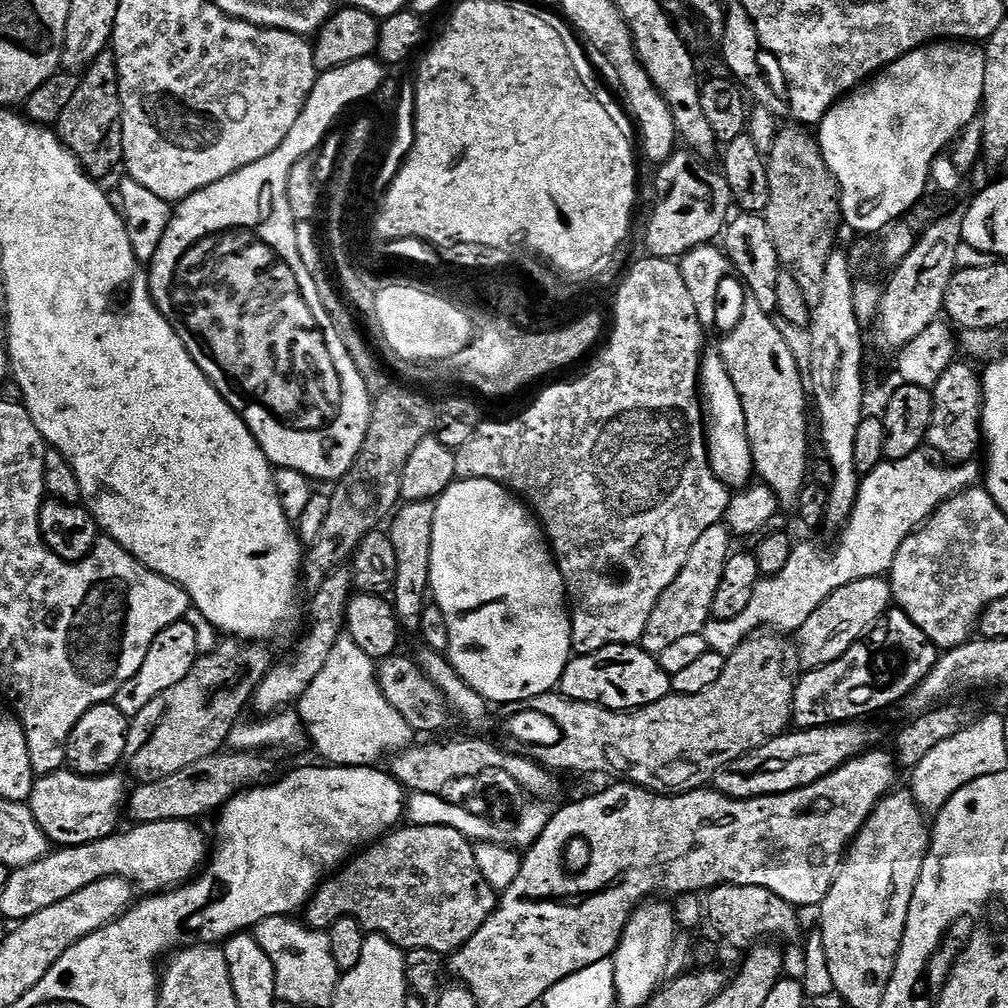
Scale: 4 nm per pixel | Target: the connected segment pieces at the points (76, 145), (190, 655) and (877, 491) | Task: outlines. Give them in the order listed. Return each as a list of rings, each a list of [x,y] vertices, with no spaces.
[[[111,51],[103,52],[89,68],[84,69],[78,90],[74,90],[74,98],[68,103],[66,110],[62,110],[58,135],[93,180],[103,181],[103,176],[108,176],[115,168],[121,167],[124,158],[122,98],[116,59],[112,57]]]
[[[187,619],[166,626],[166,630],[162,630],[162,634],[154,638],[138,674],[122,682],[122,686],[117,690],[114,697],[116,708],[122,710],[122,714],[129,718],[142,714],[144,707],[154,702],[158,694],[170,690],[170,686],[178,686],[178,682],[182,682],[182,678],[186,678],[186,674],[194,670],[194,662],[199,656],[201,652],[198,646],[198,636],[195,634],[194,626]]]
[[[919,451],[901,460],[885,459],[876,469],[865,475],[861,479],[860,489],[856,495],[848,523],[839,529],[840,537],[837,538],[832,553],[827,556],[822,549],[815,548],[812,544],[797,543],[792,549],[790,559],[786,561],[786,566],[782,566],[778,575],[761,579],[760,583],[756,585],[754,594],[750,594],[750,602],[747,603],[746,610],[742,610],[742,614],[738,614],[738,618],[709,620],[702,633],[709,649],[727,658],[745,638],[751,637],[761,630],[771,630],[776,634],[785,634],[784,632],[795,634],[804,625],[806,618],[810,618],[810,614],[814,614],[814,610],[818,610],[818,606],[822,606],[822,602],[826,602],[826,598],[830,598],[830,594],[834,594],[834,590],[838,590],[842,586],[850,586],[850,582],[891,573],[894,554],[898,552],[900,543],[911,532],[916,531],[935,512],[938,505],[945,504],[951,496],[956,496],[959,492],[973,487],[979,481],[976,479],[979,476],[981,479],[982,476],[981,469],[979,472],[974,466],[975,463],[969,462],[959,466],[939,468],[938,465],[931,464],[924,455],[923,451]]]

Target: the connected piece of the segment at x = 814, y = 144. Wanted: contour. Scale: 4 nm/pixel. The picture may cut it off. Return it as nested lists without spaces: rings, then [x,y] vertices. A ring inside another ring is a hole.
[[[781,127],[776,133],[773,148],[766,156],[769,176],[769,204],[762,213],[770,238],[774,238],[774,250],[778,254],[783,271],[788,272],[805,290],[812,290],[820,283],[826,270],[828,256],[834,251],[832,243],[836,240],[836,227],[842,224],[840,215],[840,187],[820,153],[817,137],[812,136],[807,127]]]

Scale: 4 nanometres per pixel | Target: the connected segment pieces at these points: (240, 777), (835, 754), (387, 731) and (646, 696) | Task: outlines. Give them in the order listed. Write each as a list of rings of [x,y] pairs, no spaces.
[[[226,750],[216,753],[213,756],[207,756],[199,762],[194,762],[193,766],[188,766],[180,770],[177,774],[168,775],[166,779],[150,780],[137,783],[137,788],[131,789],[130,795],[126,800],[126,812],[133,816],[136,824],[149,824],[150,822],[166,822],[172,820],[198,820],[198,817],[215,813],[224,807],[238,791],[243,791],[249,787],[249,784],[265,783],[276,770],[274,761],[266,758],[263,753],[237,752],[235,750]]]
[[[860,722],[823,724],[821,728],[789,730],[758,746],[753,752],[722,766],[711,787],[731,800],[753,800],[759,796],[777,796],[810,786],[826,778],[835,768],[869,751],[872,736]]]
[[[342,635],[334,642],[326,666],[298,702],[303,731],[312,739],[321,761],[341,768],[376,766],[380,759],[413,743],[412,727],[386,702],[376,680],[377,661],[367,656],[354,638]]]
[[[615,644],[594,654],[573,655],[562,674],[558,692],[568,702],[596,704],[599,708],[609,708],[611,712],[635,712],[637,708],[645,708],[669,696],[672,678],[662,670],[653,653],[634,644]]]

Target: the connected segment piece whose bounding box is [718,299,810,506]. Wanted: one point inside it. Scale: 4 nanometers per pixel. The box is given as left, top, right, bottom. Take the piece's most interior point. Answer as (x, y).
(761, 367)

